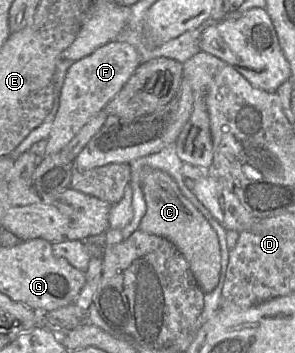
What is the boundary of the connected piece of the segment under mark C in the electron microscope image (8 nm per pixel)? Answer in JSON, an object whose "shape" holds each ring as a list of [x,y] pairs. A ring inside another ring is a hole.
{"shape":[[[152,169],[145,172],[141,188],[146,213],[138,230],[159,236],[173,243],[186,259],[201,290],[207,294],[214,290],[220,279],[221,254],[218,237],[209,222],[181,193],[176,182],[165,172]]]}

